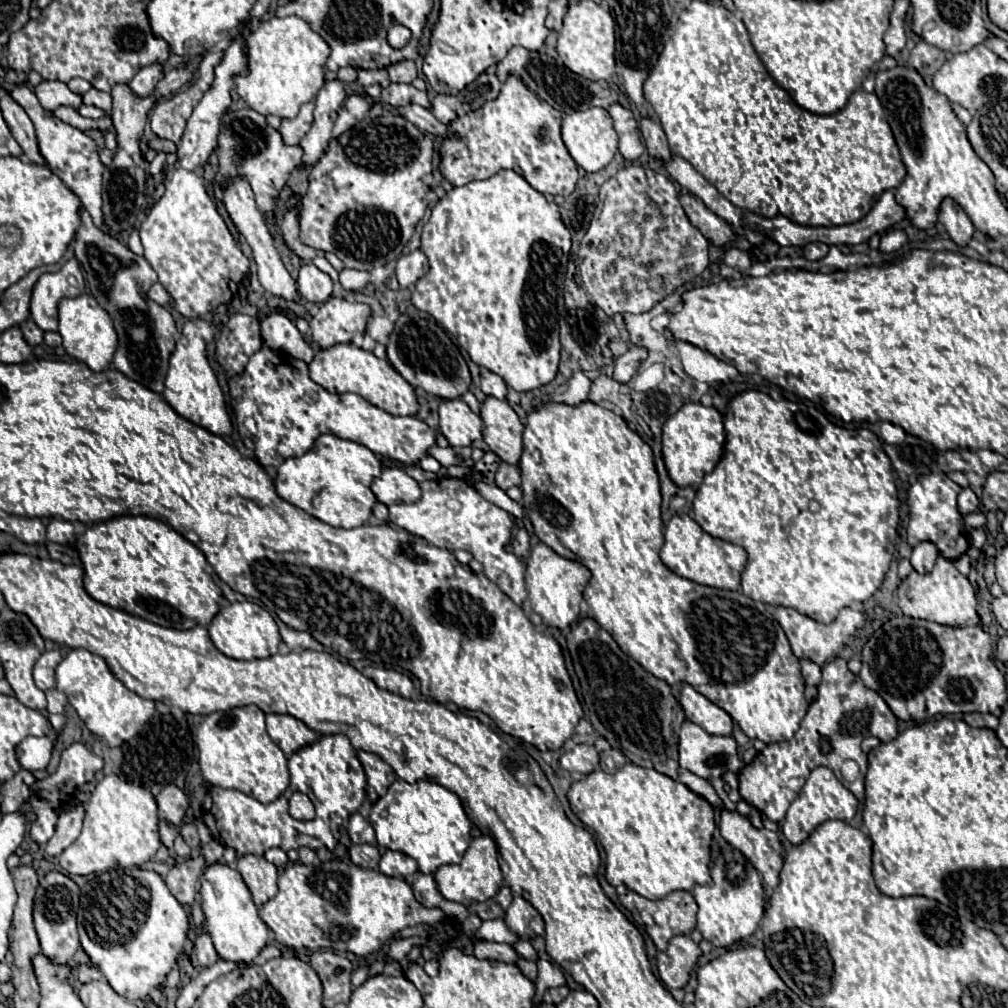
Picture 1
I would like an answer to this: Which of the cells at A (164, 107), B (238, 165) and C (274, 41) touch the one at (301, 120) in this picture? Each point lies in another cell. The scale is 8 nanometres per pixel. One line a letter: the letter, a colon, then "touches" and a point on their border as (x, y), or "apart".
A: apart
B: touches (284, 141)
C: touches (299, 110)

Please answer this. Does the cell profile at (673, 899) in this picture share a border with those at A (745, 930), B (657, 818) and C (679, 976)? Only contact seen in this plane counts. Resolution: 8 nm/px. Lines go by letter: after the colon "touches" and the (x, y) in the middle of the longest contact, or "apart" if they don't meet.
A: touches (697, 908)
B: touches (647, 897)
C: touches (671, 938)

